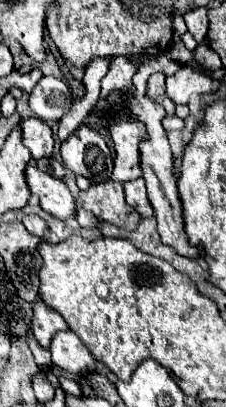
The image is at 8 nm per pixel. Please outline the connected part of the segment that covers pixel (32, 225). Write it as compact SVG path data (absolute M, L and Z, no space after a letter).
M26 214L26 216L22 218L22 224L24 224L24 228L26 228L30 234L36 234L36 236L40 236L40 238L44 238L44 230L48 228L46 222L44 222L40 216L34 216L34 214Z

